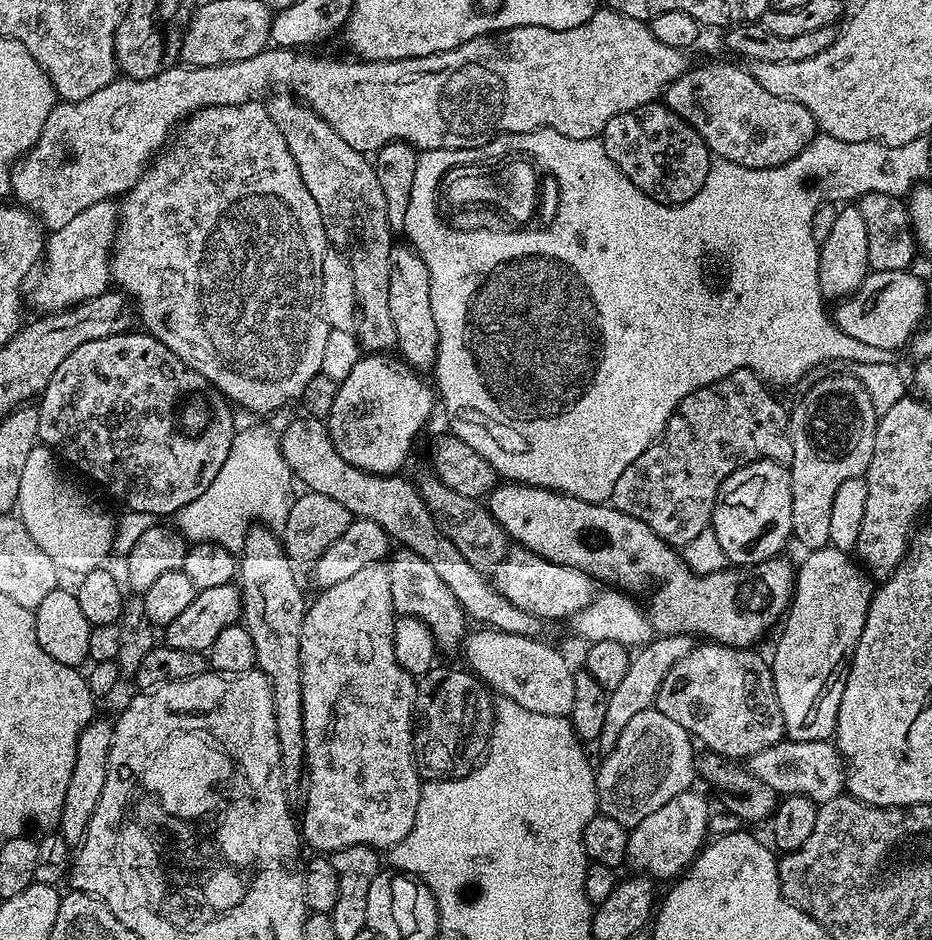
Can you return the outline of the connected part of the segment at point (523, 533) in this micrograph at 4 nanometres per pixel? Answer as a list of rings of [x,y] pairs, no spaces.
[[[504,482],[492,489],[486,497],[486,507],[491,512],[493,519],[500,524],[505,533],[519,547],[528,548],[534,554],[538,554],[542,558],[546,558],[550,562],[558,562],[562,566],[574,566],[578,570],[582,570],[586,575],[592,577],[593,581],[601,582],[605,580],[605,585],[611,586],[613,589],[619,590],[625,594],[631,594],[633,597],[641,598],[648,592],[648,604],[646,603],[646,615],[648,623],[652,625],[653,633],[663,634],[665,636],[683,636],[691,634],[696,638],[703,638],[708,642],[718,644],[730,644],[733,648],[747,648],[755,645],[755,640],[760,640],[764,636],[764,631],[781,617],[787,613],[792,603],[792,593],[794,591],[794,568],[788,565],[784,558],[767,560],[761,564],[753,564],[751,566],[725,566],[720,572],[705,572],[703,574],[693,572],[687,564],[684,563],[683,555],[673,545],[667,544],[662,538],[658,538],[658,534],[654,534],[652,530],[644,522],[638,522],[636,518],[630,518],[630,514],[622,514],[618,509],[609,506],[607,503],[591,504],[585,500],[579,500],[573,496],[565,496],[562,492],[554,492],[551,488],[533,488],[531,484],[518,484],[515,482]]]

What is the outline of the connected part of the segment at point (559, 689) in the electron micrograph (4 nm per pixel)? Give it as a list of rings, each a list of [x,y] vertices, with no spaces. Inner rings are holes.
[[[495,630],[476,631],[480,632],[469,631],[462,644],[472,675],[483,680],[489,689],[500,691],[503,699],[518,702],[518,706],[534,710],[534,714],[571,717],[576,672],[558,649],[543,644],[540,638]]]

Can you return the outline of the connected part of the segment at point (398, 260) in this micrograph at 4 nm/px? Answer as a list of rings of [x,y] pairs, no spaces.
[[[394,246],[390,250],[390,319],[394,321],[396,331],[396,348],[401,352],[403,363],[417,373],[424,374],[436,367],[438,354],[438,326],[434,322],[434,310],[430,306],[430,274],[426,262],[411,246]]]

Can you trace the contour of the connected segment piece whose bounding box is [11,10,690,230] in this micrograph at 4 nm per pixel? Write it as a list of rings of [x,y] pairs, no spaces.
[[[597,10],[589,20],[582,22],[582,26],[574,26],[570,30],[550,30],[546,26],[518,26],[505,32],[495,33],[495,35],[479,36],[454,50],[446,50],[436,56],[419,56],[405,60],[378,60],[375,62],[356,58],[351,61],[353,64],[339,64],[336,60],[318,60],[314,56],[304,55],[308,54],[294,48],[269,46],[263,52],[254,54],[254,58],[246,58],[233,64],[219,64],[205,68],[169,66],[154,78],[146,78],[145,80],[117,78],[110,82],[110,86],[90,94],[90,98],[58,102],[50,110],[50,114],[42,126],[42,134],[38,138],[38,142],[29,152],[24,153],[12,168],[11,195],[14,197],[15,203],[21,208],[28,209],[44,225],[45,229],[51,230],[66,226],[66,222],[70,222],[75,216],[82,214],[82,210],[94,206],[94,202],[120,198],[125,192],[129,192],[138,182],[138,178],[144,173],[144,169],[148,167],[153,157],[169,143],[177,125],[187,121],[193,112],[210,106],[246,104],[253,98],[259,97],[256,96],[259,92],[268,94],[273,90],[283,88],[291,90],[299,99],[305,101],[308,107],[313,108],[322,119],[330,122],[330,126],[334,126],[334,130],[338,130],[338,134],[342,134],[342,138],[346,138],[346,142],[350,142],[350,146],[354,150],[365,154],[375,154],[379,148],[395,140],[401,140],[417,150],[426,152],[435,148],[474,148],[480,150],[485,147],[489,138],[495,137],[497,134],[517,136],[523,132],[533,132],[539,128],[553,128],[558,130],[558,134],[566,134],[566,138],[597,139],[603,133],[606,122],[610,122],[610,118],[614,118],[618,114],[626,114],[643,104],[653,103],[667,89],[668,85],[672,84],[690,67],[690,60],[684,57],[687,55],[681,49],[658,42],[658,38],[654,38],[654,34],[648,29],[645,21],[626,18],[611,10]]]

